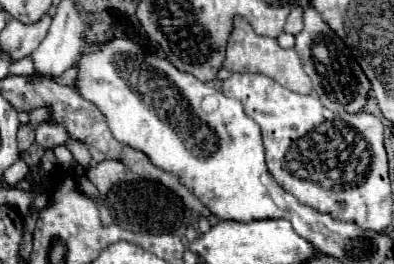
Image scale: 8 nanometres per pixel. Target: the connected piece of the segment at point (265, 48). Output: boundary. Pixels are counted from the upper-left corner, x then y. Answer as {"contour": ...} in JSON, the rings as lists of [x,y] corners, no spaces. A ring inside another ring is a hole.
{"contour":[[[234,17],[234,27],[232,27],[232,33],[228,37],[228,47],[226,47],[224,67],[232,73],[262,73],[262,75],[278,81],[282,87],[296,91],[296,93],[302,93],[302,95],[312,91],[312,81],[304,73],[298,53],[294,49],[282,49],[278,45],[278,41],[272,37],[256,35],[244,17]]]}

